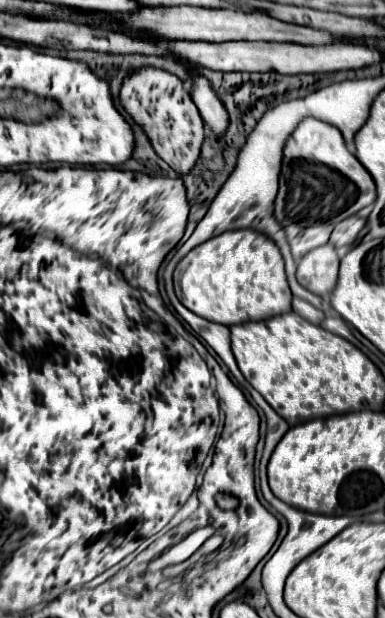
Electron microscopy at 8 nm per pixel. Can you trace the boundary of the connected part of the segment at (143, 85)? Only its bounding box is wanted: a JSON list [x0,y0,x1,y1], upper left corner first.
[120,66,204,174]

